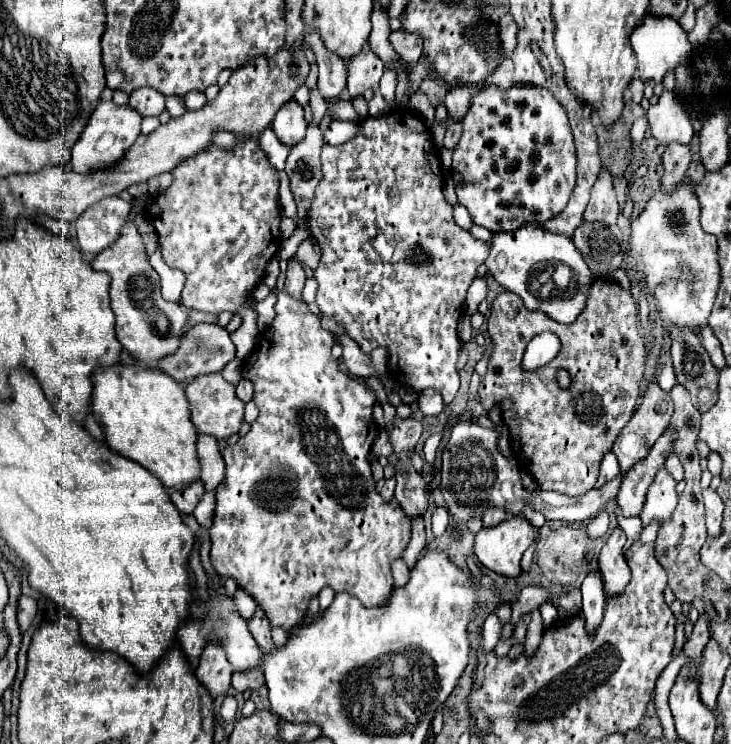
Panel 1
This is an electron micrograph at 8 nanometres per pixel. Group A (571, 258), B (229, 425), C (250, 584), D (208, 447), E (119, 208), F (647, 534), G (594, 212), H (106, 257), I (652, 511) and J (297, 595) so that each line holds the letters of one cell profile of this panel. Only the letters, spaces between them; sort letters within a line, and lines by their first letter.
A
B
C J
D
E
F
G
H
I

